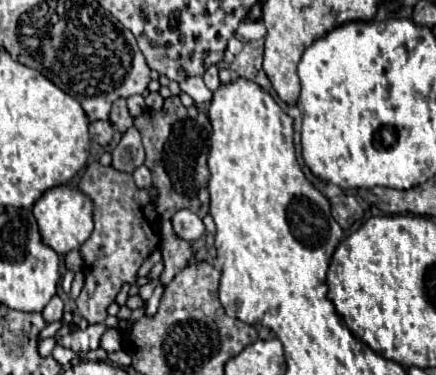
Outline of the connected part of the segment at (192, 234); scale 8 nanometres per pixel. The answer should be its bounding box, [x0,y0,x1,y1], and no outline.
[172,209,204,241]

